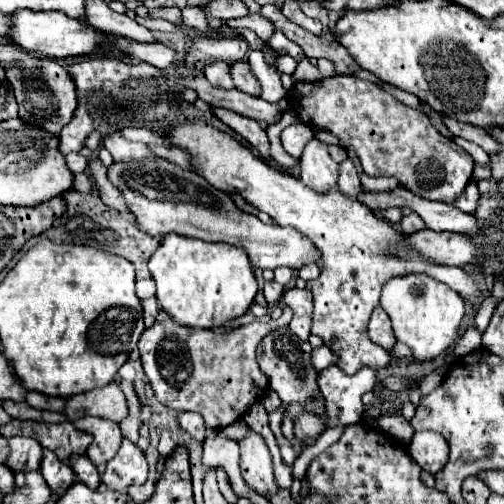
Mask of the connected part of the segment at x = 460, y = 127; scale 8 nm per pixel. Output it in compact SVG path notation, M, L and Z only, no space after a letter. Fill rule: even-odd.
M450 117L444 119L444 125L450 129L452 135L458 135L458 137L462 137L462 139L468 139L468 141L480 145L488 155L494 155L494 153L500 151L498 141L496 141L486 129L482 129L482 127L474 127L474 125L468 125L468 123L450 119Z

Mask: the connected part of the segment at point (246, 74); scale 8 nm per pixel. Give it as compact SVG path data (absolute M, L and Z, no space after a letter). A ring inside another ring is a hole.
M236 61L230 65L230 75L234 79L236 89L250 93L250 95L260 95L260 83L252 77L248 63L246 61Z

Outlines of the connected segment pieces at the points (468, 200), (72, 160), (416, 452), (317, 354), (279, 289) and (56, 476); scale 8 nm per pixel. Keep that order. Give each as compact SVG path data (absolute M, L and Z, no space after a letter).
M468 183L466 191L464 191L464 193L458 197L458 201L456 201L456 207L458 207L460 211L464 211L464 213L472 213L472 211L476 209L478 197L480 197L480 193L478 193L476 185L474 185L474 183Z
M74 153L74 155L66 155L66 163L70 167L72 173L82 173L88 169L88 159L80 153Z
M432 431L414 433L408 445L408 453L424 471L436 475L438 471L444 469L448 461L448 443L442 435Z
M322 345L320 349L314 349L314 367L318 367L318 371L334 363L336 363L336 355L326 345Z
M270 281L270 283L264 285L264 297L266 297L268 303L276 303L276 301L280 301L282 295L284 295L284 287L282 287L280 283Z
M44 451L40 473L52 491L66 491L74 483L72 467L66 461L60 461L52 451Z

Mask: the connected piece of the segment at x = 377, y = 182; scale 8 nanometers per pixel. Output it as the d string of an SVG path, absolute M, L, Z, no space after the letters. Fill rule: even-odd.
M362 174L360 181L366 191L374 191L374 193L386 193L386 191L392 191L398 187L398 181L394 177L368 177L366 174Z

